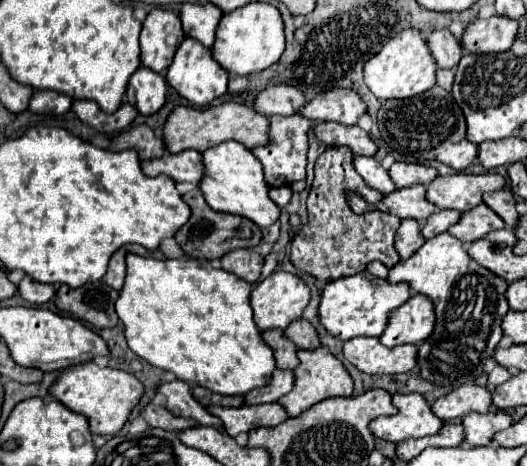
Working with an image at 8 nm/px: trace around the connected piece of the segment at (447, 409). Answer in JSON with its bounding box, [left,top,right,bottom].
[433,385,493,421]

